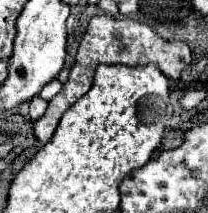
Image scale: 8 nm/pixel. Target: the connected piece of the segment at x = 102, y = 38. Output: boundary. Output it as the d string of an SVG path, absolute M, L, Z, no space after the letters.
M93 16L87 32L79 44L77 60L71 68L69 80L63 84L63 90L51 98L47 112L35 120L35 136L45 144L51 140L59 118L63 112L73 106L81 96L85 96L93 84L95 68L101 62L115 62L115 64L155 64L167 78L179 80L179 74L185 66L191 64L191 48L185 42L167 42L157 32L153 32L147 24L139 24L133 18L113 18L113 16Z

